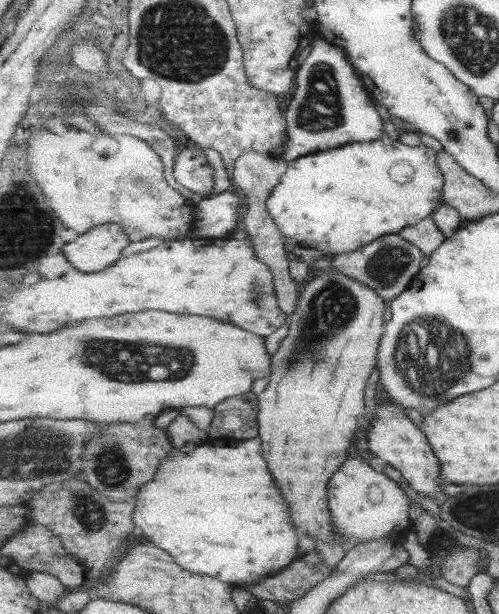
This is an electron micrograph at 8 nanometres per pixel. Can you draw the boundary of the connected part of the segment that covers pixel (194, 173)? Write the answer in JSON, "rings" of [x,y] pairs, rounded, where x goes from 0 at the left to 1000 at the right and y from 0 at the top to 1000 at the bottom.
{"rings":[[[397,238],[363,239],[349,270],[351,290],[379,309],[423,321],[431,303],[431,280]]]}

